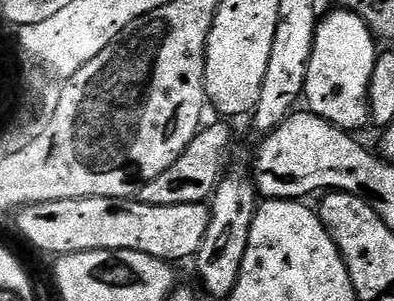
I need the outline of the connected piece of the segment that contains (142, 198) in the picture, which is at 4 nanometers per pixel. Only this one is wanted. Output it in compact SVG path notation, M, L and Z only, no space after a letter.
M218 121L222 123L214 123L203 126L198 132L198 136L188 145L188 149L184 149L184 153L180 153L180 157L171 167L164 169L164 173L160 173L160 177L156 177L156 181L152 181L148 185L144 185L138 190L136 196L138 202L147 203L148 205L192 205L193 203L206 203L214 194L214 190L218 187L218 180L223 178L224 170L222 166L226 163L226 150L230 147L230 127L229 122Z

